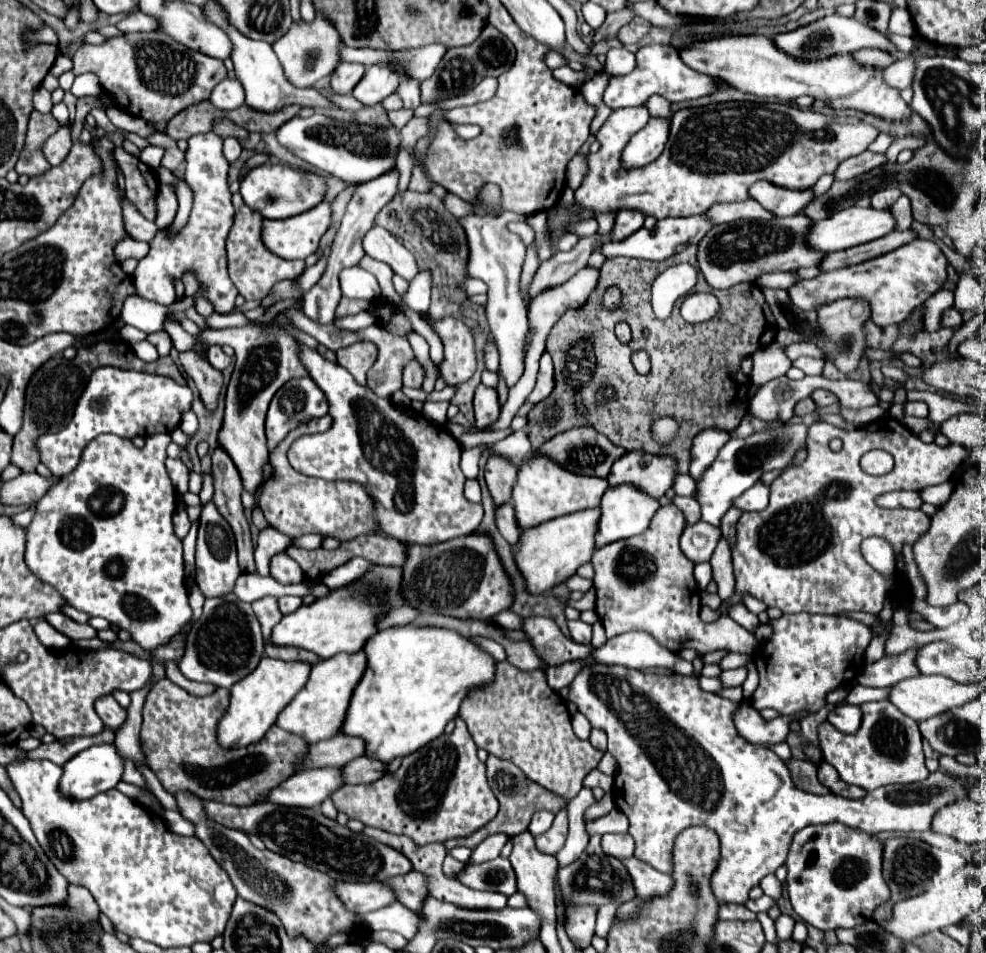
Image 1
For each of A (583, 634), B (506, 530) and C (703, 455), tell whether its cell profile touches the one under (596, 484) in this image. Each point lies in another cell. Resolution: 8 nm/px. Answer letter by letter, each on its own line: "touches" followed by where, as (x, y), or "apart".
A: apart
B: touches (515, 516)
C: apart

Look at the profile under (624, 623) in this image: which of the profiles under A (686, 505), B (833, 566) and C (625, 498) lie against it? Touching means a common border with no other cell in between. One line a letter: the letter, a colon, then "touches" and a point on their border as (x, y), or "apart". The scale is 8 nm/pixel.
A: touches (680, 512)
B: touches (720, 616)
C: touches (634, 535)

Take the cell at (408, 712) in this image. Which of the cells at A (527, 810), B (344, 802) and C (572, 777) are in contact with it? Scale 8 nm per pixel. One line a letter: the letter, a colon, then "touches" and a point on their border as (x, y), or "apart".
A: apart
B: touches (422, 746)
C: touches (475, 686)

